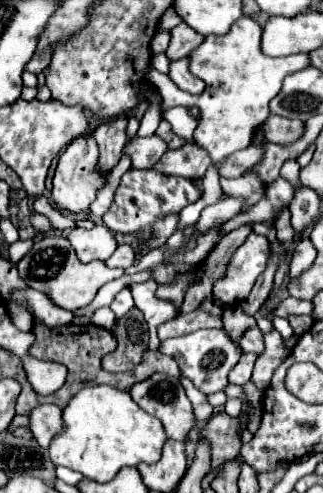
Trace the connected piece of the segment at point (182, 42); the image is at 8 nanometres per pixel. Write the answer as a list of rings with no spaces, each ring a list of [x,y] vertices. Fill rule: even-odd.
[[[180,23],[170,33],[172,33],[172,39],[170,39],[170,45],[168,45],[166,53],[172,61],[180,59],[180,57],[186,57],[188,51],[194,51],[204,41],[204,37],[198,35],[196,31],[192,31],[192,27],[188,27],[186,23]]]

